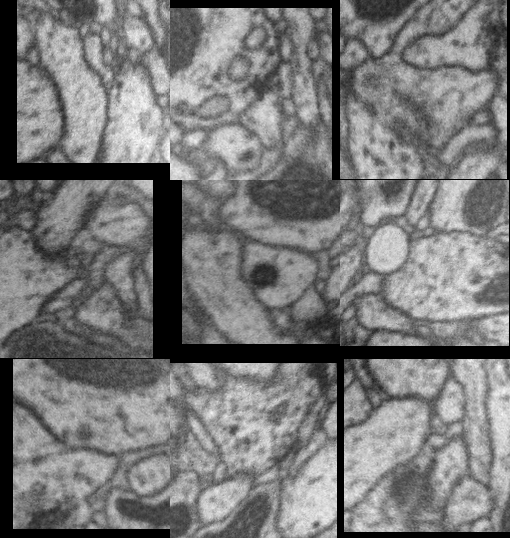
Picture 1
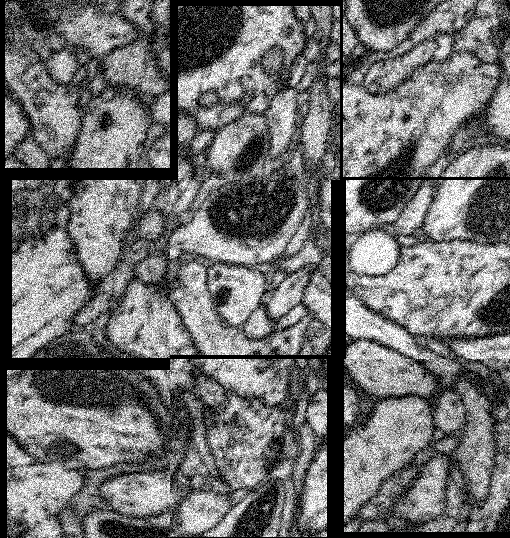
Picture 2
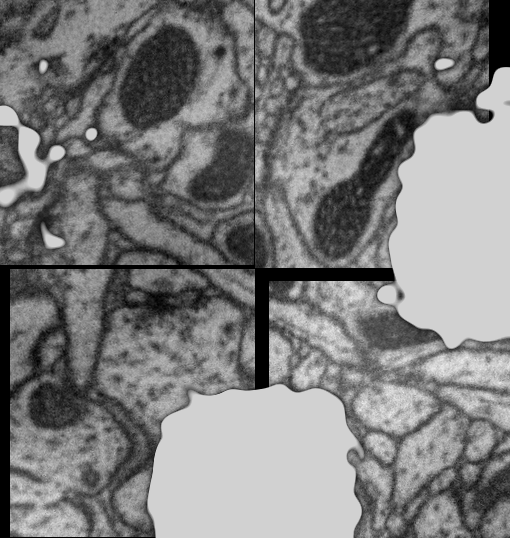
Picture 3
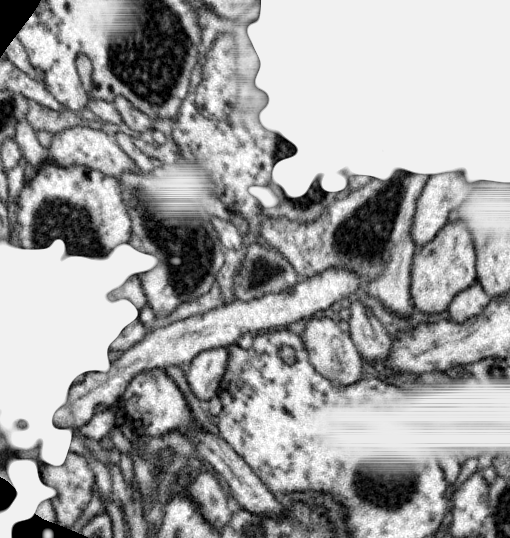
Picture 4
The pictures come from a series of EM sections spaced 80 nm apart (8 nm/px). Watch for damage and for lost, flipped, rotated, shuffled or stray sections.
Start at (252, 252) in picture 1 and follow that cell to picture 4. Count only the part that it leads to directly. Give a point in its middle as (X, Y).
(331, 350)

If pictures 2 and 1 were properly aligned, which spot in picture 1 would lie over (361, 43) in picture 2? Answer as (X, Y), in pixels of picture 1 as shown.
(346, 49)

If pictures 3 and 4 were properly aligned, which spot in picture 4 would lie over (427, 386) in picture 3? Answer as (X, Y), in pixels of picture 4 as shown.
(449, 210)

